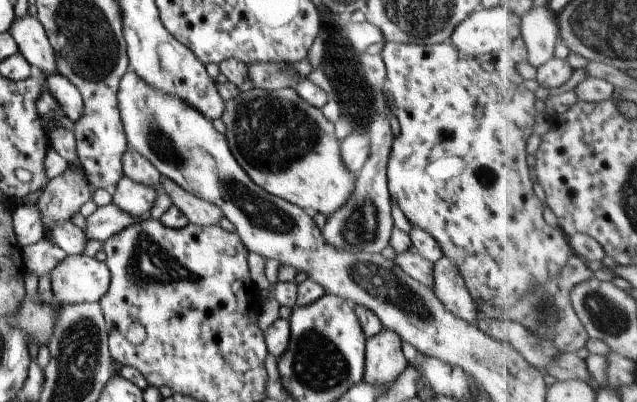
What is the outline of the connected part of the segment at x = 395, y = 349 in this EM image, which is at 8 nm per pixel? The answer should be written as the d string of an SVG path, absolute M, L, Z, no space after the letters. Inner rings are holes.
M383 326L381 332L365 343L364 381L392 386L407 370L409 362L401 350L399 335Z

